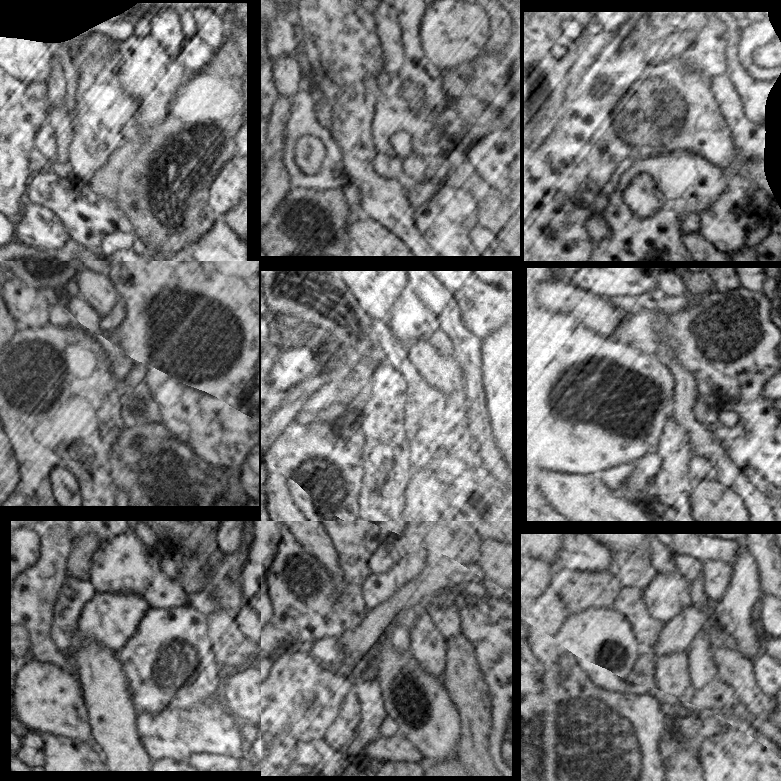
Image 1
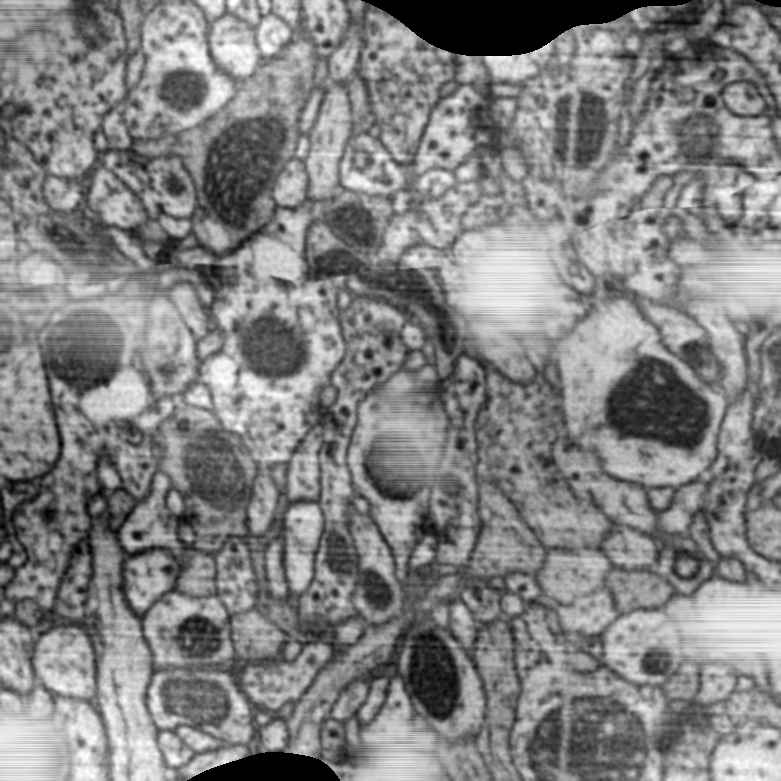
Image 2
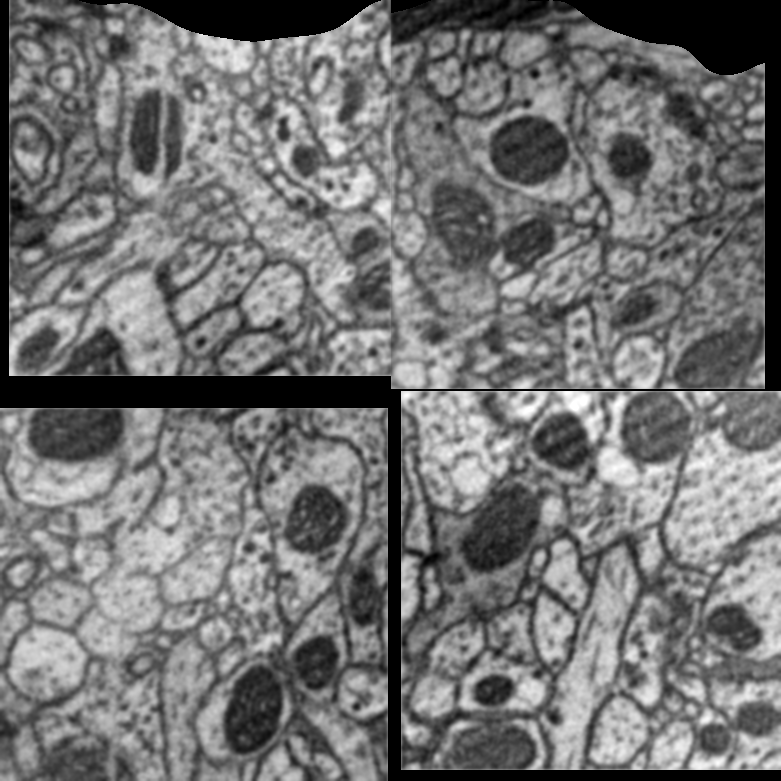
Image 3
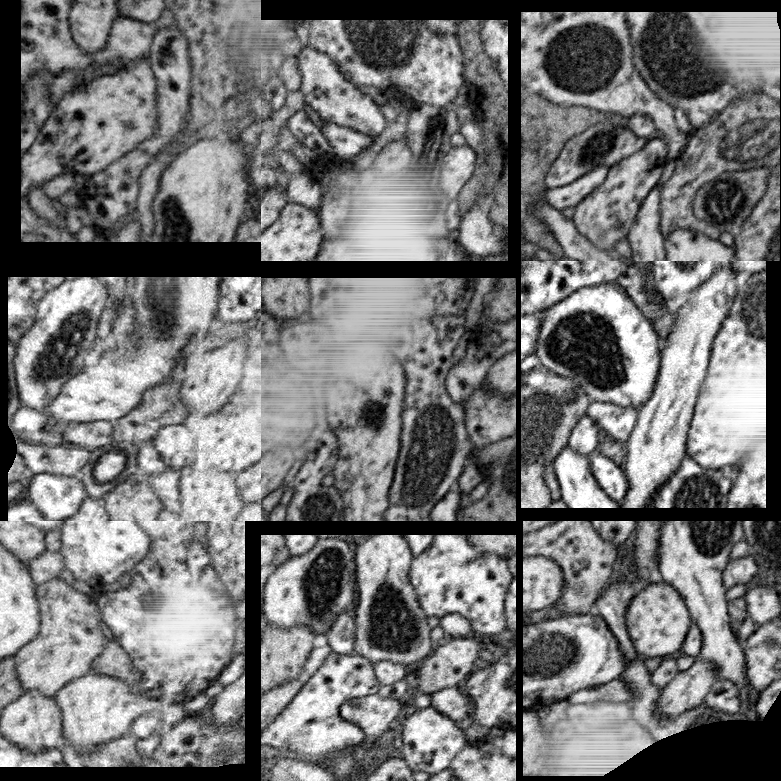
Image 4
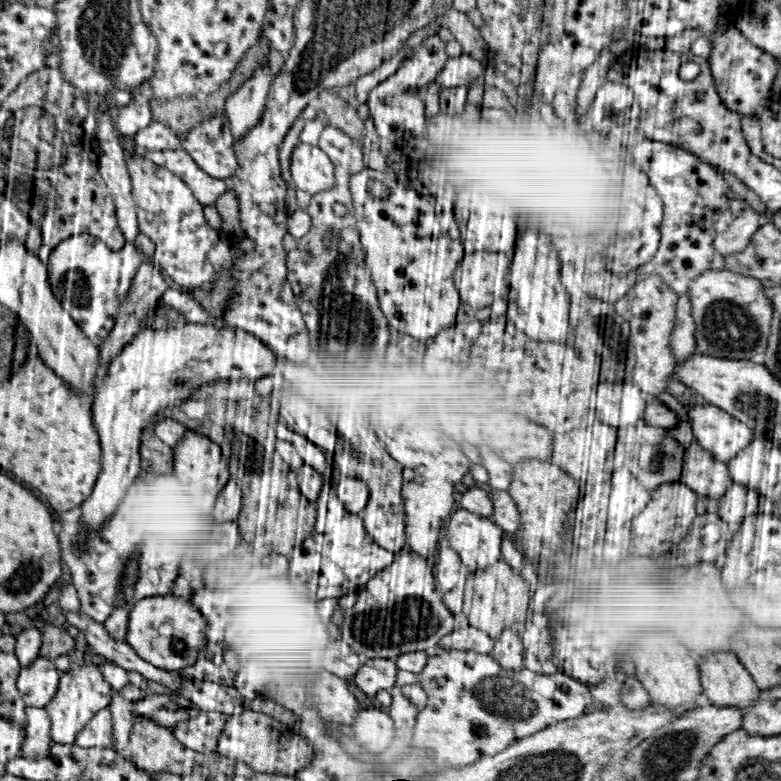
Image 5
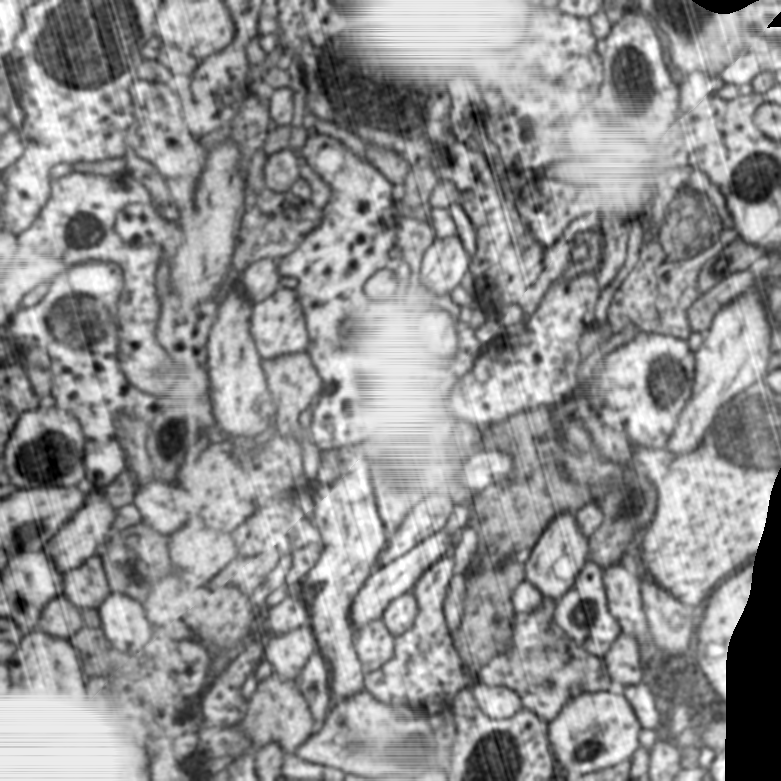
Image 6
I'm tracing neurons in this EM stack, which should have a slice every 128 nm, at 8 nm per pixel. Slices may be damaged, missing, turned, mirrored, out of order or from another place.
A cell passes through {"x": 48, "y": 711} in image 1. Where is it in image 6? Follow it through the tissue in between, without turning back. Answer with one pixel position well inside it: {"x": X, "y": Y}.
{"x": 597, "y": 731}

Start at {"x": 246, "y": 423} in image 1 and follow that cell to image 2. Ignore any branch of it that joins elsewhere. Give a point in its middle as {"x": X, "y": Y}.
{"x": 277, "y": 308}

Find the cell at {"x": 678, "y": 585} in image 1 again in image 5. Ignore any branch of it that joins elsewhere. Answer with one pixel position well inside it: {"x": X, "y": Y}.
{"x": 725, "y": 435}

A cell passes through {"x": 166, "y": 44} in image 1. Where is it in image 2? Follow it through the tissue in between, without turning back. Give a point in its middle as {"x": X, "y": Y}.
{"x": 240, "y": 2}

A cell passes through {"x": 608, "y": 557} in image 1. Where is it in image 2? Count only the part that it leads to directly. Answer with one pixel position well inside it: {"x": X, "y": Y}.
{"x": 629, "y": 548}

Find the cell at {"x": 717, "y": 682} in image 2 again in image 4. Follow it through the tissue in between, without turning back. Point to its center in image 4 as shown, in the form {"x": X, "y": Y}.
{"x": 23, "y": 543}

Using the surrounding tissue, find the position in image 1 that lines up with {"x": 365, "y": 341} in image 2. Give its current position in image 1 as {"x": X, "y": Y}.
{"x": 284, "y": 357}

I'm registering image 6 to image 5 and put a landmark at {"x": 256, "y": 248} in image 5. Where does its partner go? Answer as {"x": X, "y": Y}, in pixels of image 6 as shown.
{"x": 481, "y": 357}

